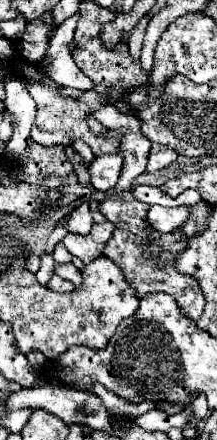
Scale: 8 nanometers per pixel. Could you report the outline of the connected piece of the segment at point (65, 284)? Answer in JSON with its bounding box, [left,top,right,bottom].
[48,274,74,292]

